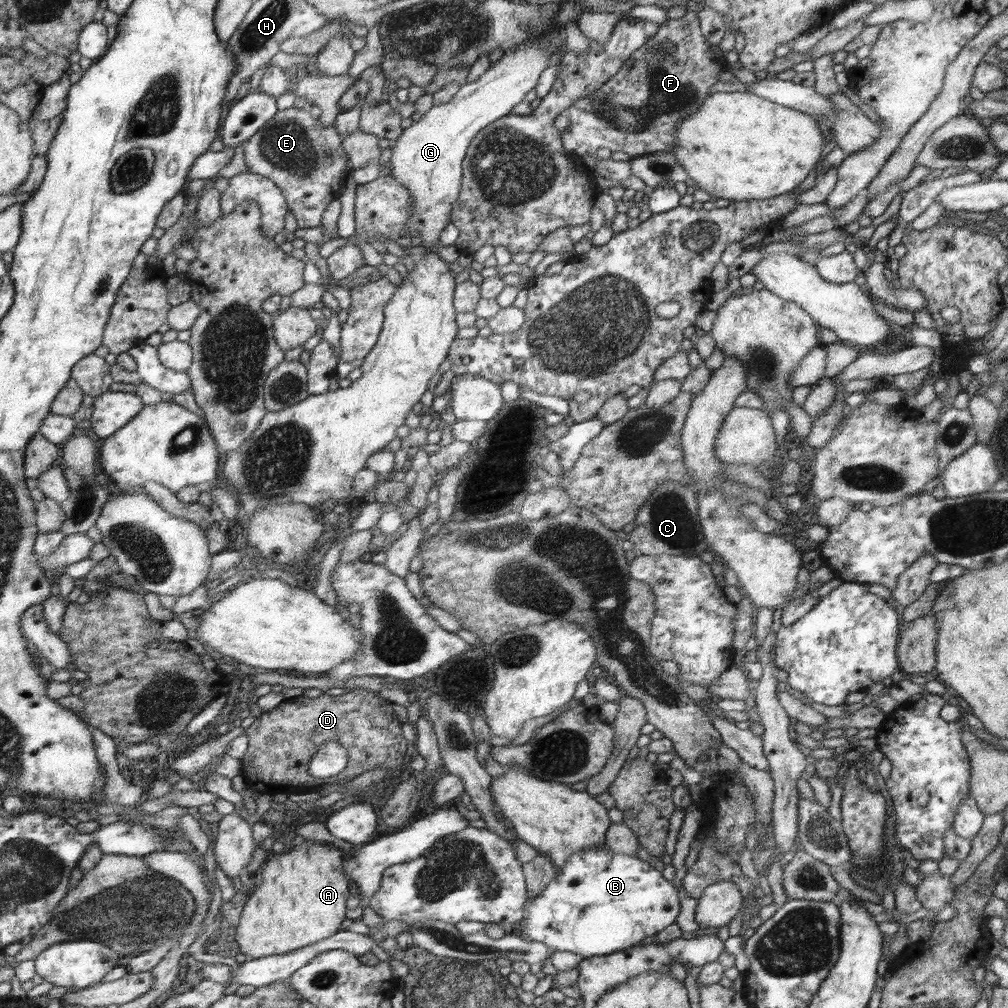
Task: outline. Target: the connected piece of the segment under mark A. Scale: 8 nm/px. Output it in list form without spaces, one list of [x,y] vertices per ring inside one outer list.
[[[306,839],[292,850],[276,854],[264,863],[256,875],[256,888],[248,896],[233,930],[240,952],[247,960],[288,954],[343,931],[342,927],[346,926],[346,914],[350,910],[350,890],[354,890],[354,882],[343,873],[347,856],[344,850],[328,842]]]

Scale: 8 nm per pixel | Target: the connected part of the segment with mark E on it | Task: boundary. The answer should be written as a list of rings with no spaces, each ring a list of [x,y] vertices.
[[[291,107],[278,111],[243,145],[248,171],[265,175],[281,187],[290,213],[302,229],[321,226],[325,210],[337,204],[349,166],[341,144],[335,126],[312,118],[308,107],[300,110]]]

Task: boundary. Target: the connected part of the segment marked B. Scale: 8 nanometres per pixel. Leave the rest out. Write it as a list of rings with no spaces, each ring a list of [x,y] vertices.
[[[608,848],[590,849],[574,853],[569,862],[558,869],[557,875],[534,900],[527,902],[525,916],[521,918],[518,934],[524,938],[543,942],[550,949],[573,952],[579,957],[590,958],[613,952],[625,951],[640,945],[648,936],[654,936],[676,923],[680,912],[676,888],[664,880],[658,870],[638,856],[616,854]]]

